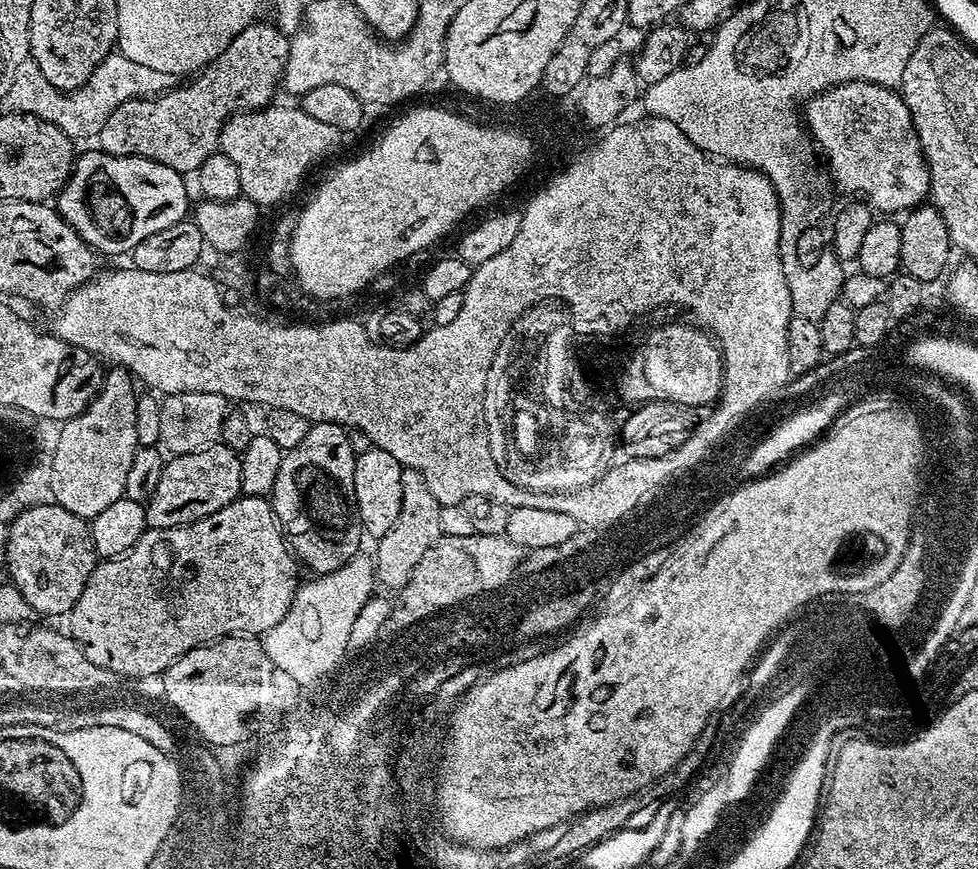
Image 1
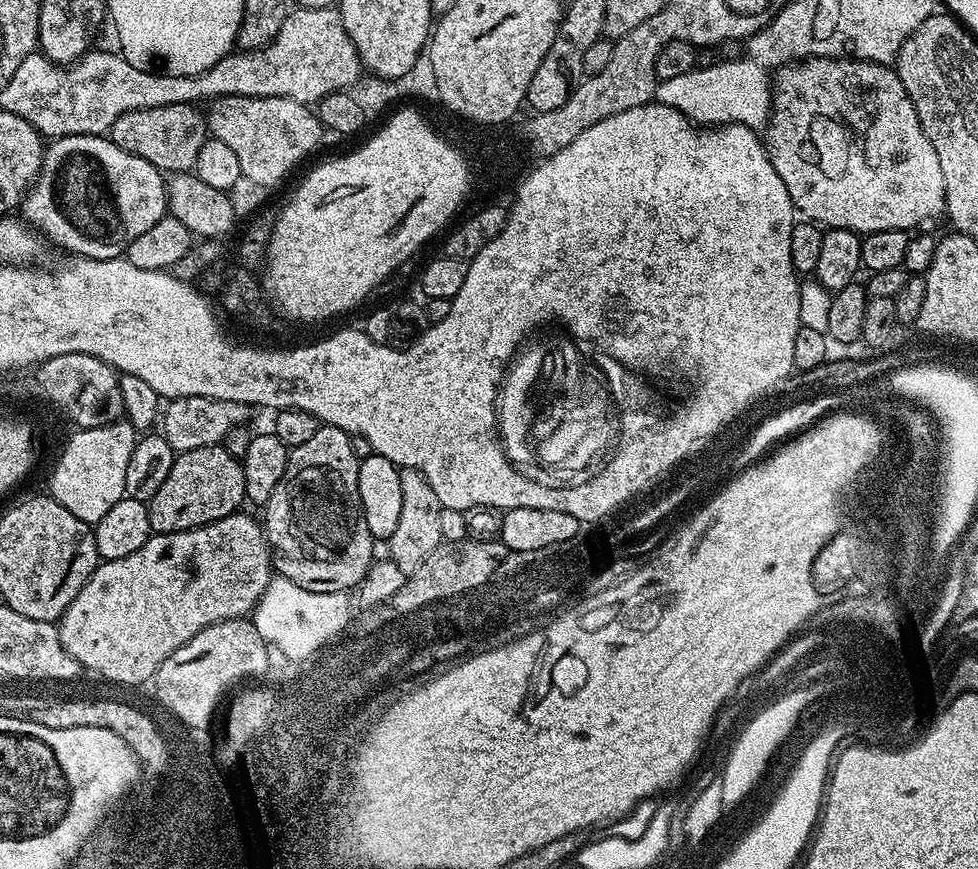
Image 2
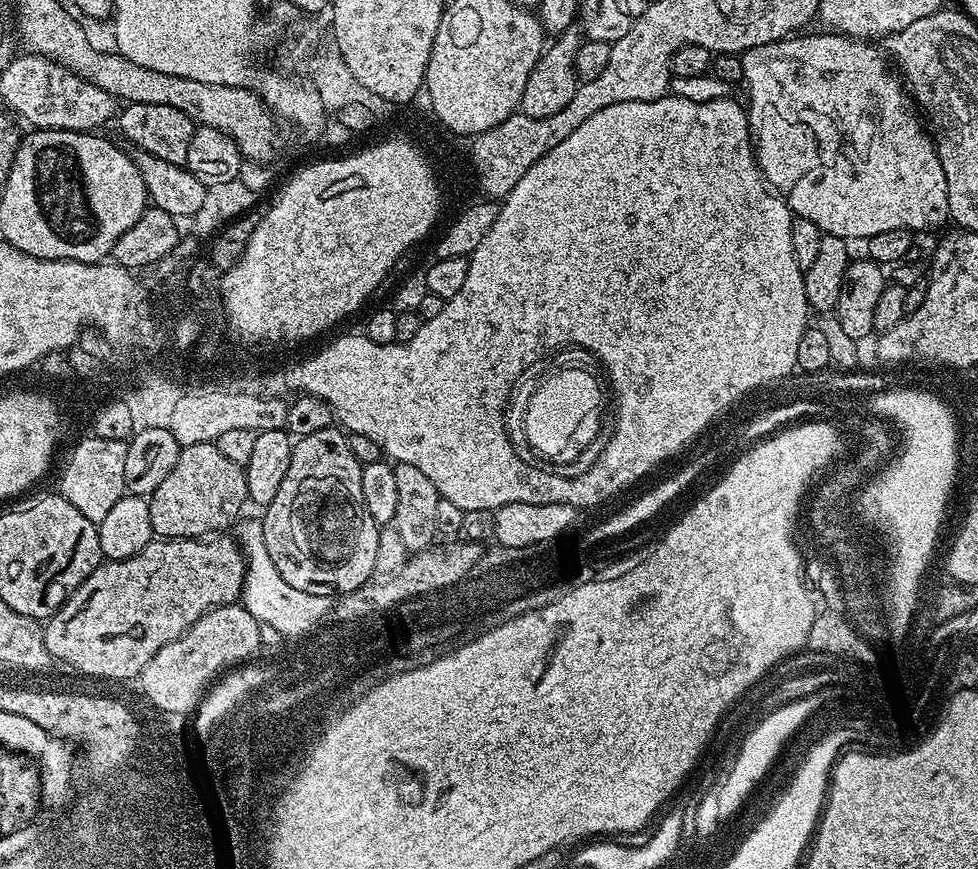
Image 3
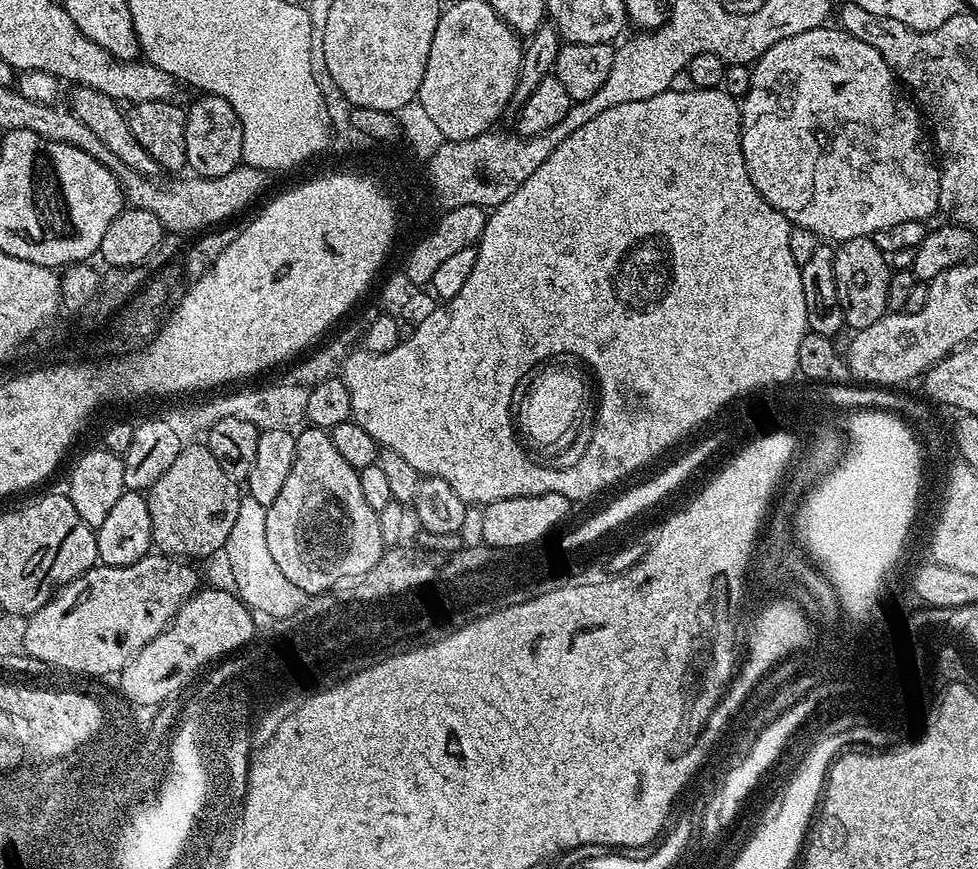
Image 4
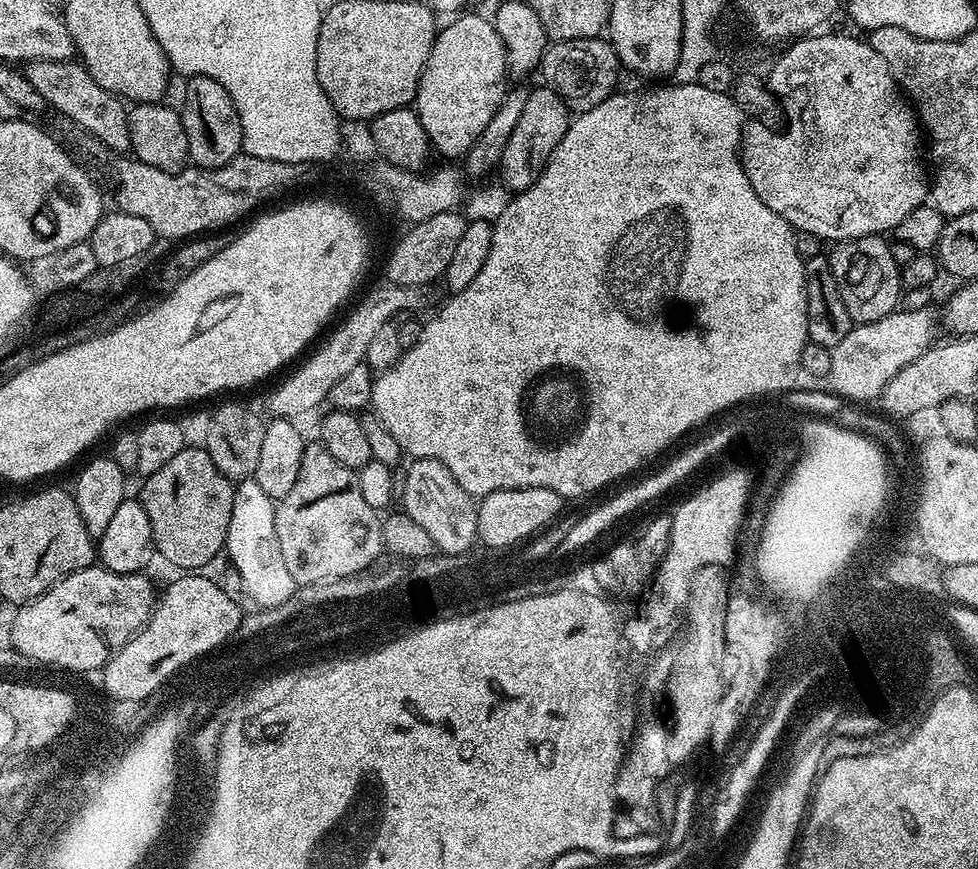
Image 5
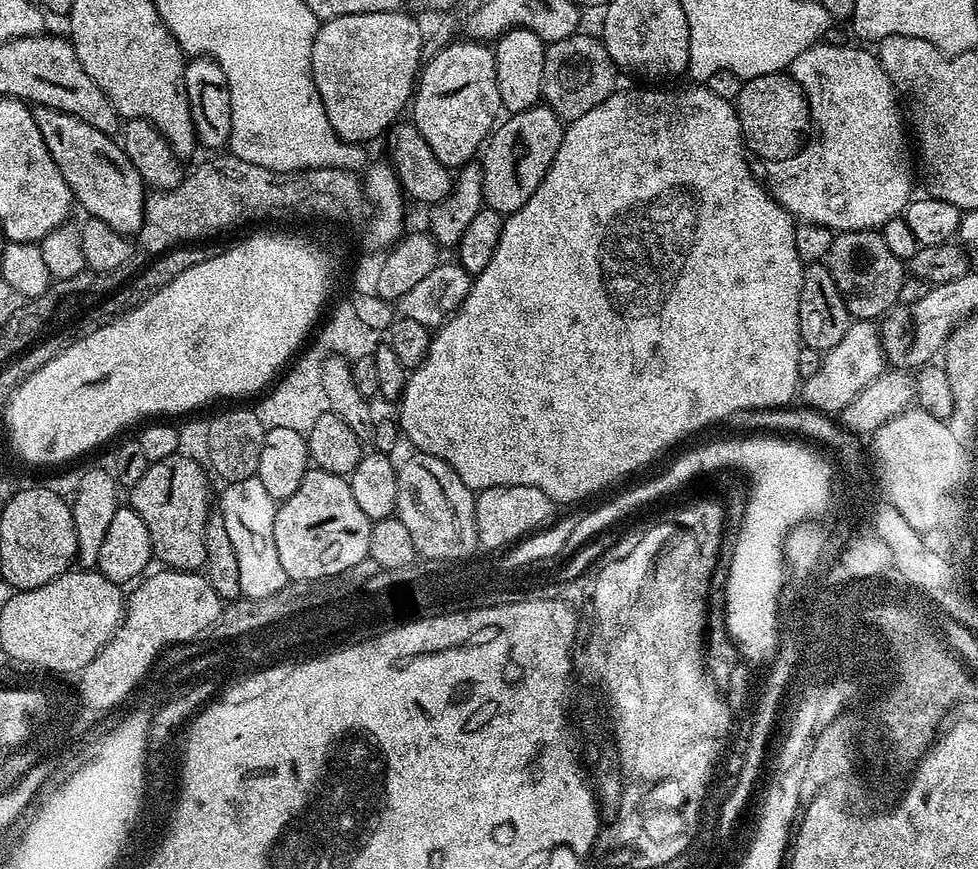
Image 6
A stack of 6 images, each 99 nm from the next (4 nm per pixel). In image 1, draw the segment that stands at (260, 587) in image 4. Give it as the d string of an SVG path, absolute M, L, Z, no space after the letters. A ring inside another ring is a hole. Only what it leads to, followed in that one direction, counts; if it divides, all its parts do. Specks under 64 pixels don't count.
M358 554L333 572L317 575L299 585L296 597L292 600L290 610L278 626L274 626L263 637L262 643L266 654L272 659L272 665L286 668L293 674L304 677L319 675L335 663L337 656L344 647L344 639L348 634L349 624L356 614L357 608L363 603L364 596L369 594L371 584L371 568L373 557Z

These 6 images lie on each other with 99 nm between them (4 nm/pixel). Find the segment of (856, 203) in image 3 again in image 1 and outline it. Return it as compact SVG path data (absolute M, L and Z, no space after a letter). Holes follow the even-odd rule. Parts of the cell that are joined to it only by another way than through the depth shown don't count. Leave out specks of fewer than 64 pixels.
M851 80L837 88L827 88L807 101L806 128L822 156L824 151L837 186L849 192L849 197L863 200L880 214L904 214L919 208L929 199L932 179L924 157L924 147L920 144L912 115L899 91L865 80Z

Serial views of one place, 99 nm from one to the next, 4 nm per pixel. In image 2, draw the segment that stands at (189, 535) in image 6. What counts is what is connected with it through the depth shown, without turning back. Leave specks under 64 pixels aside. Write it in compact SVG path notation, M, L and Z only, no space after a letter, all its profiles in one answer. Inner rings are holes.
M211 444L177 455L170 474L166 474L166 482L162 482L158 494L147 501L150 526L156 534L190 530L226 518L245 500L243 463L222 446Z

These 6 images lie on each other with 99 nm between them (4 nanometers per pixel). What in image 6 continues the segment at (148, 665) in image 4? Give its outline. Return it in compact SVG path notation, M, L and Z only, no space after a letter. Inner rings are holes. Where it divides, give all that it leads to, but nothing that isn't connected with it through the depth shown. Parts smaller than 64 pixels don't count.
M159 571L145 575L131 589L133 592L127 593L120 627L79 673L84 679L84 696L88 704L93 704L95 708L108 708L108 704L121 700L124 692L129 692L132 684L140 680L140 672L148 668L148 660L153 660L160 644L168 644L168 640L184 640L184 636L205 634L221 617L221 598L207 576L199 571Z

